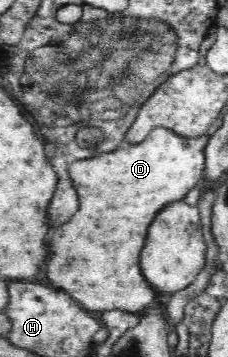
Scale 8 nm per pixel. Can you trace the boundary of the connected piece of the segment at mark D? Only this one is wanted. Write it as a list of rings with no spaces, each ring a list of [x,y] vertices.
[[[158,127],[153,128],[141,143],[121,145],[110,153],[69,164],[70,177],[79,193],[81,207],[71,217],[71,221],[49,233],[49,249],[53,251],[53,257],[47,265],[47,279],[77,299],[83,310],[95,313],[111,310],[132,312],[149,307],[154,302],[155,291],[145,279],[139,259],[141,243],[145,243],[141,241],[145,239],[145,227],[150,226],[153,211],[157,211],[157,207],[171,202],[183,202],[191,189],[204,179],[205,146],[209,138],[182,137],[174,131]]]

